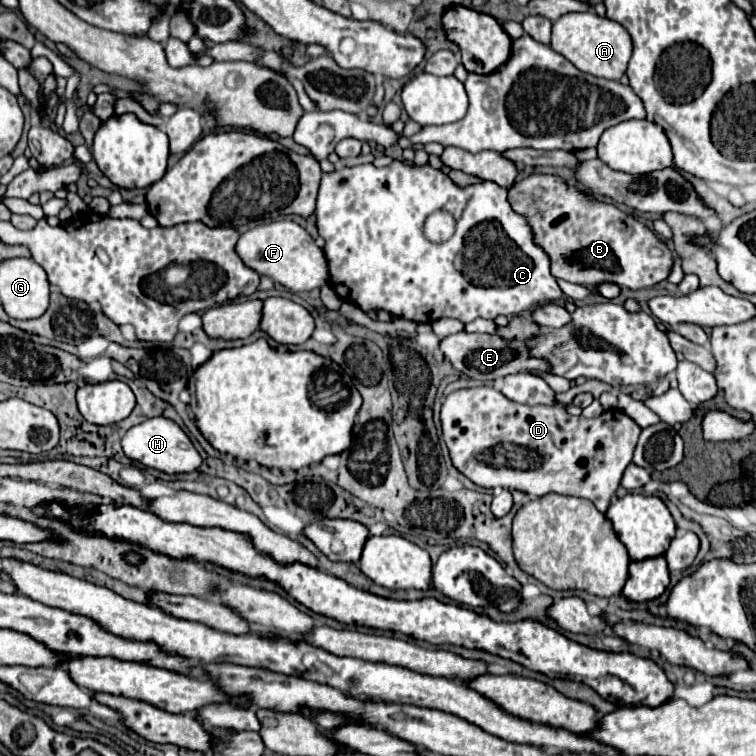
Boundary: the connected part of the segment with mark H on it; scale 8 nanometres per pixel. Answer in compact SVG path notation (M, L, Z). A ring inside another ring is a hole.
M164 416L148 418L148 420L140 422L138 426L132 426L122 438L122 448L130 460L140 462L146 468L156 468L156 470L162 470L168 474L194 472L202 464L202 458L200 458L198 450L194 448L194 444L190 442L190 438L186 436L186 432L176 422L172 422Z

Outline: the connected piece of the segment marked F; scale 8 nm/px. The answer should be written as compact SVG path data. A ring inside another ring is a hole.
M289 218L280 221L260 221L248 229L236 244L236 254L242 262L262 276L272 278L276 284L286 286L292 292L308 292L328 284L328 262L324 252L314 244L310 234Z

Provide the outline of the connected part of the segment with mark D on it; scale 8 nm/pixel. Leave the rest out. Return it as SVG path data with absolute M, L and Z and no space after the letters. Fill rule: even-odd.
M478 386L478 388L460 388L460 390L454 390L450 392L444 402L442 402L442 410L440 410L440 422L442 422L442 438L450 450L450 458L452 458L452 464L458 472L462 472L466 478L470 478L476 486L482 486L482 488L512 488L512 490L520 490L520 492L526 492L526 494L534 494L534 496L544 496L544 494L564 494L564 496L578 496L578 498L586 498L590 500L600 512L606 512L608 510L608 504L612 500L612 496L616 494L618 486L620 486L620 480L622 480L622 474L626 470L626 466L632 462L632 452L636 448L636 442L638 442L638 436L642 432L642 428L630 418L626 416L622 410L606 410L602 416L594 418L594 420L588 420L584 416L570 416L566 410L564 410L564 404L558 404L558 406L526 406L526 404L516 404L512 400L508 400L502 392L498 392L496 388L492 386Z

